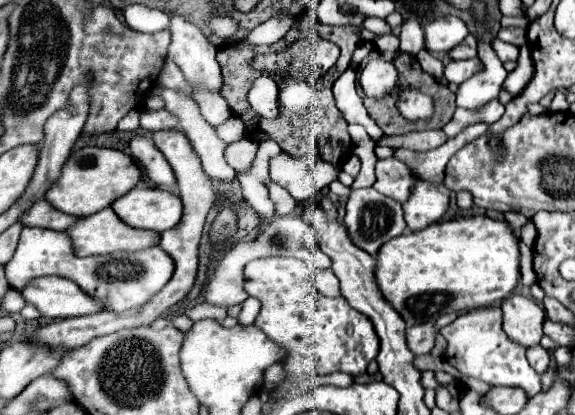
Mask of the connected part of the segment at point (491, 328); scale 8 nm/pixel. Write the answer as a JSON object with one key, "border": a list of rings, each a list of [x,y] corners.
{"border":[[[500,306],[492,308],[476,308],[476,312],[460,314],[452,324],[444,326],[440,334],[446,338],[446,362],[454,366],[462,380],[478,378],[486,380],[494,386],[520,386],[528,392],[528,396],[536,396],[542,390],[540,376],[526,360],[526,348],[508,340],[502,330],[502,310]]]}

